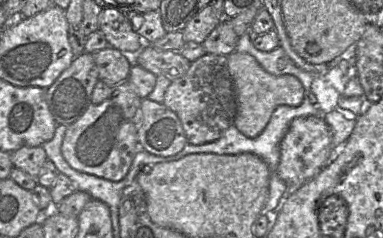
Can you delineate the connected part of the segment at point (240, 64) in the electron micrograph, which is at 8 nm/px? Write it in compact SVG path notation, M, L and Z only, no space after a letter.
M235 51L227 55L227 59L237 102L234 125L244 136L248 138L259 136L278 106L299 106L304 101L305 88L296 77L292 75L274 76L247 53Z

